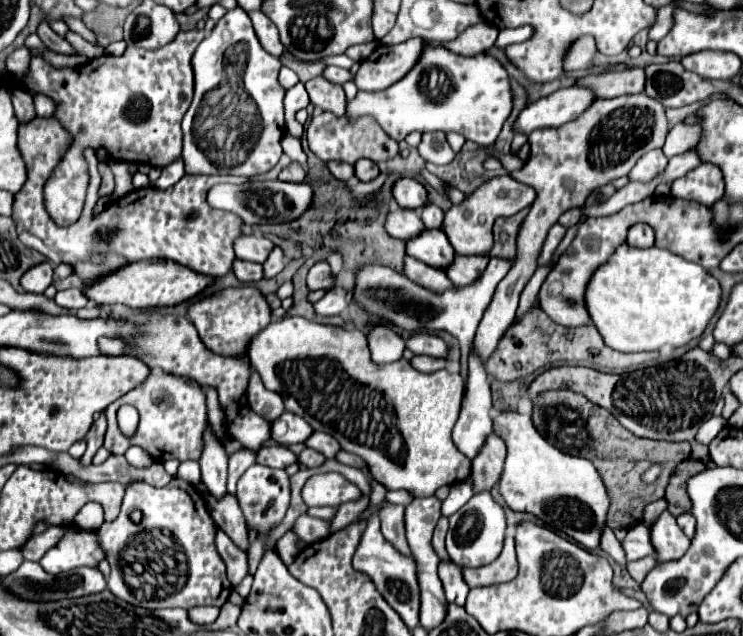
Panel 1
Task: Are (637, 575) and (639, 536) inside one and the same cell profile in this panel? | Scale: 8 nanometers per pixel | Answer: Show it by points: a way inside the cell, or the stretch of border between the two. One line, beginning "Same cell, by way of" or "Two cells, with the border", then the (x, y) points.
Two cells, with the border (626, 563), (643, 559), (645, 556), (651, 555), (656, 557)

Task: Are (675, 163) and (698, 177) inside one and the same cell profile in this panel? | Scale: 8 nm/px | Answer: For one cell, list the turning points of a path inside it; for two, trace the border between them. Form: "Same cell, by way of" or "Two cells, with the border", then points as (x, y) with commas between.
Two cells, with the border (677, 178), (682, 178), (685, 174), (687, 174), (689, 170), (693, 170), (693, 168), (700, 166), (702, 163)

